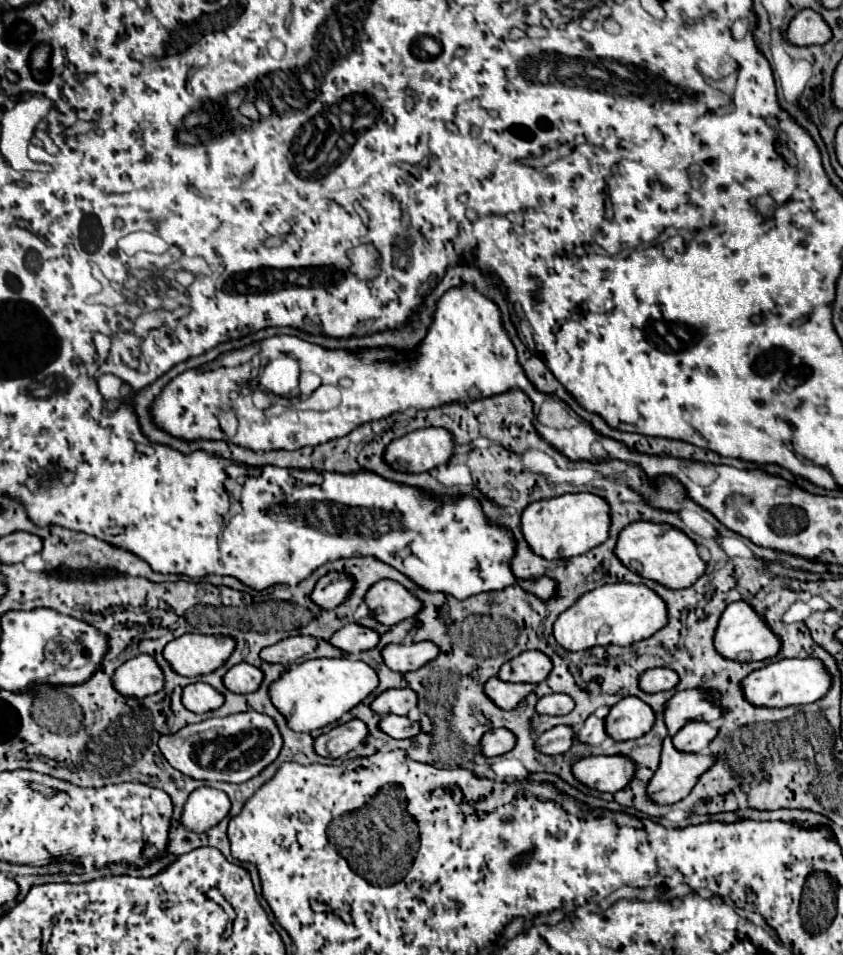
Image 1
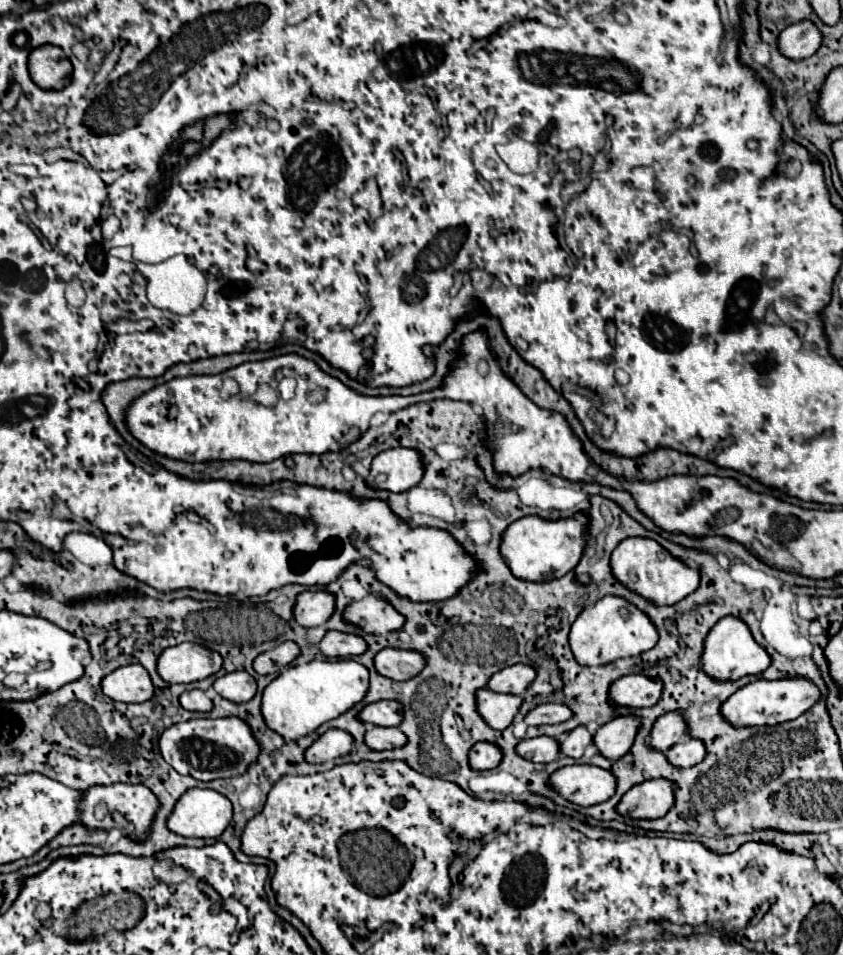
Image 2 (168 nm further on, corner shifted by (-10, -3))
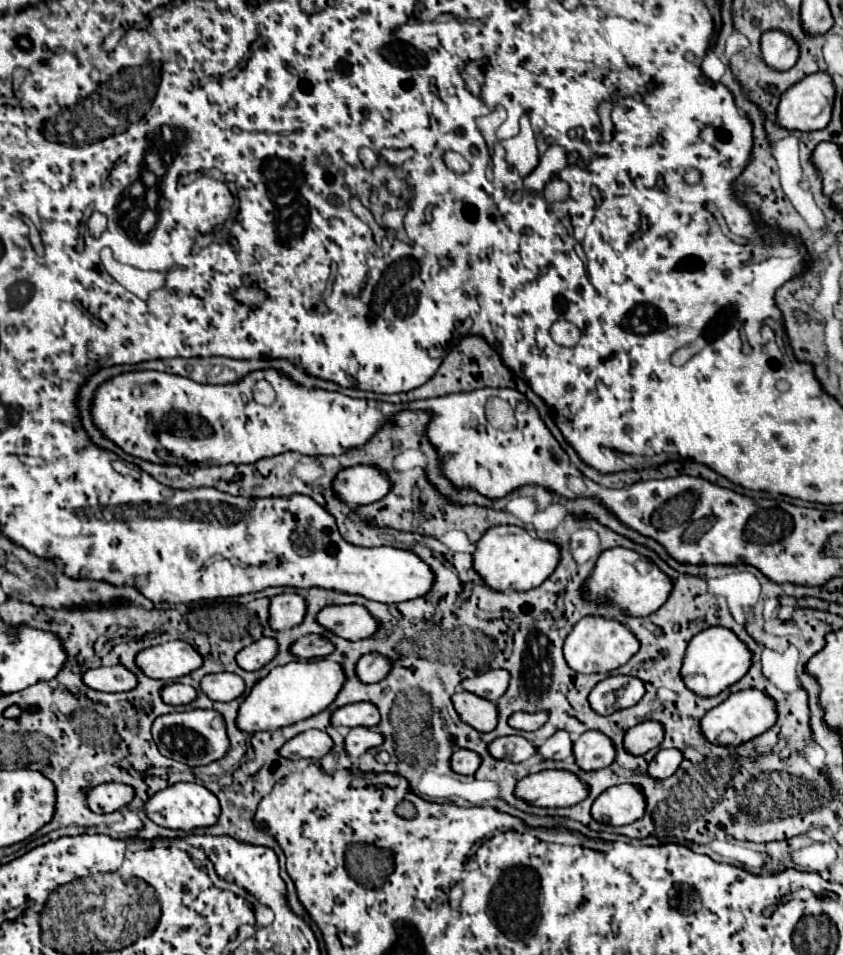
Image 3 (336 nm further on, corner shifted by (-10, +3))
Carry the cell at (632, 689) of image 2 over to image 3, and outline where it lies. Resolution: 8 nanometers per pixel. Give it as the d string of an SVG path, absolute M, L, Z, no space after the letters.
M608 676L606 680L598 682L592 688L588 702L596 714L608 716L614 714L616 710L634 706L642 696L644 696L644 686L638 678Z

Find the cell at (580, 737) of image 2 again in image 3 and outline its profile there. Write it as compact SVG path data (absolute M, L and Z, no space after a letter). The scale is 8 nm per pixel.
M560 730L554 736L550 736L542 746L538 746L536 754L542 760L564 760L570 756L570 746L572 746L570 734Z

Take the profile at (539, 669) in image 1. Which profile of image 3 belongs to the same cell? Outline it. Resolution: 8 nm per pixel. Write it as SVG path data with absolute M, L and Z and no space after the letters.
M488 670L484 674L476 674L472 678L462 680L462 688L484 700L496 702L506 692L508 678L510 676L506 674L506 670Z

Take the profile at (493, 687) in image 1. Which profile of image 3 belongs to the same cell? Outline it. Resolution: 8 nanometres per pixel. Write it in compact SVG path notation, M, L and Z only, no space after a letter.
M456 690L452 696L452 706L458 712L460 720L472 726L478 732L490 732L496 726L498 710L494 702L486 702L484 698L474 698L474 694L466 694L466 690Z

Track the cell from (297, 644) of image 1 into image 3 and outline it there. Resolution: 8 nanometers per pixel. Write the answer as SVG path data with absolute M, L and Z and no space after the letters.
M260 638L252 642L250 646L242 648L236 654L236 662L242 670L260 670L264 664L268 664L274 658L276 650L278 646L272 638Z

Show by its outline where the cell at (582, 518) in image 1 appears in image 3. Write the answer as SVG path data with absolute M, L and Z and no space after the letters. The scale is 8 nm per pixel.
M494 526L478 542L472 552L472 566L490 590L526 592L540 586L558 566L558 548L552 542L538 540L518 526Z

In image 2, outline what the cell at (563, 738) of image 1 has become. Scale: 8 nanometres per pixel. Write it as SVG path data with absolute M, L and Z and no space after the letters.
M538 736L538 738L530 738L530 740L522 740L518 744L518 754L528 758L528 760L534 760L534 762L548 764L560 754L560 742L550 738L550 736Z

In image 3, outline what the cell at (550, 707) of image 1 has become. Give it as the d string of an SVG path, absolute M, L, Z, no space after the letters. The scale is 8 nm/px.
M516 712L508 718L508 726L516 728L516 730L524 730L524 732L534 732L538 728L544 726L548 714L546 712L538 712L538 714L526 714L526 712Z

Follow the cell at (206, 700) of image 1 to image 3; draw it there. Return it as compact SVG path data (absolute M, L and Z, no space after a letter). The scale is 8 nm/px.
M168 684L162 688L160 696L166 704L178 706L178 704L190 704L196 698L196 690L192 686L184 686L184 684Z

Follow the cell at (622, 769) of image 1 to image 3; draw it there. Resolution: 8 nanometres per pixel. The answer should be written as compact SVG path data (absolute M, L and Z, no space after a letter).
M542 770L518 780L514 794L530 806L564 808L586 798L586 784L566 770Z

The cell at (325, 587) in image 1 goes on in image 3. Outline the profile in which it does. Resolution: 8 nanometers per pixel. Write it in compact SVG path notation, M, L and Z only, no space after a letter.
M280 594L270 598L268 606L268 624L272 630L286 630L302 622L306 614L306 602L298 594Z

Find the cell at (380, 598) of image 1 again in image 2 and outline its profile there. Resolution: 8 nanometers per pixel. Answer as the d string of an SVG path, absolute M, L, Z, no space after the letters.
M366 594L346 608L346 620L368 634L386 634L404 626L406 618L382 596Z

